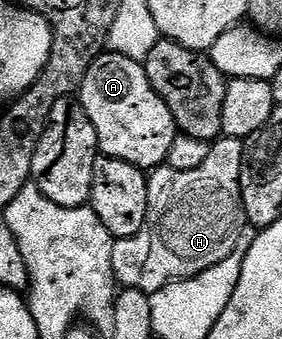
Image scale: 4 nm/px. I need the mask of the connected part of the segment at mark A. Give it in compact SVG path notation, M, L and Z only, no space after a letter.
M114 53L98 55L93 65L89 65L89 73L85 73L77 98L85 113L89 113L93 129L97 129L97 141L103 155L129 161L129 165L144 169L166 164L177 128L169 105L165 105L157 89L153 89L144 64Z

